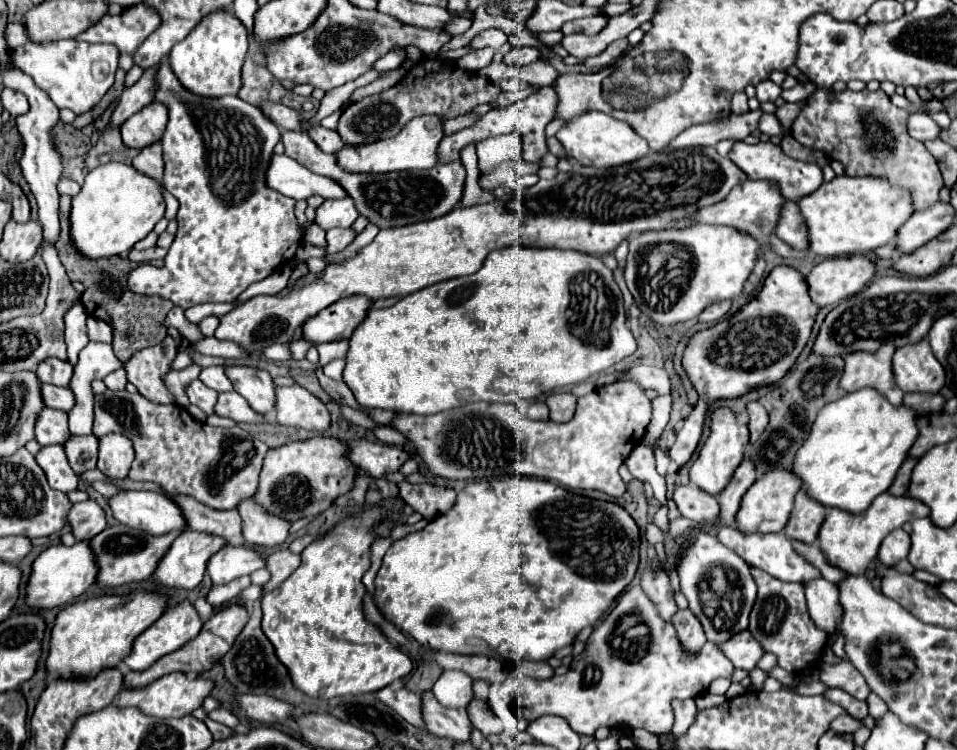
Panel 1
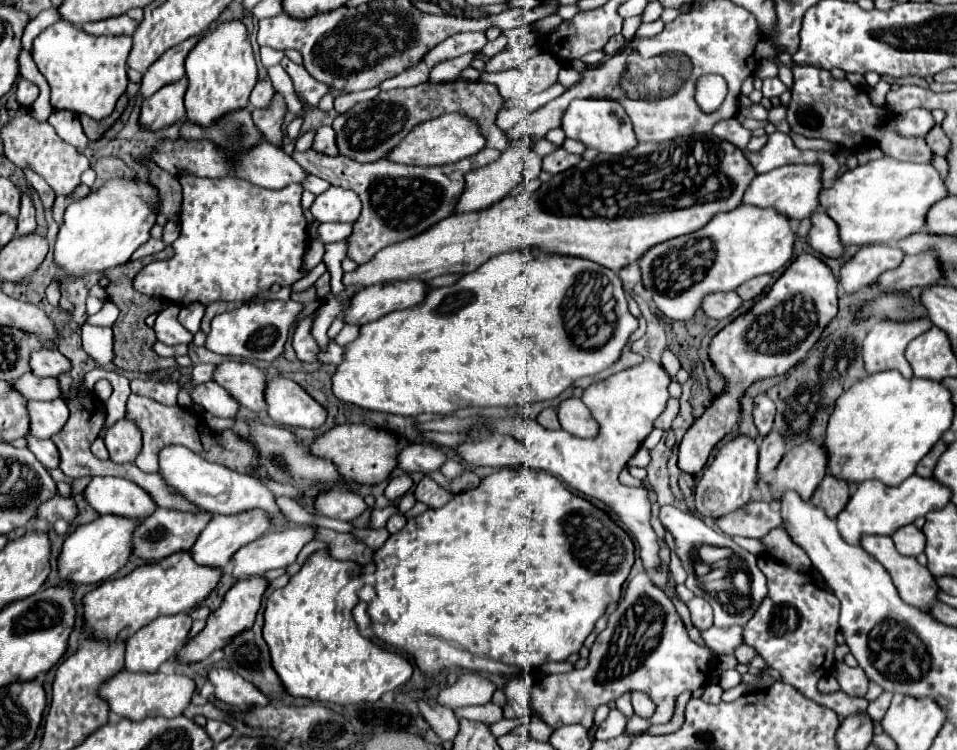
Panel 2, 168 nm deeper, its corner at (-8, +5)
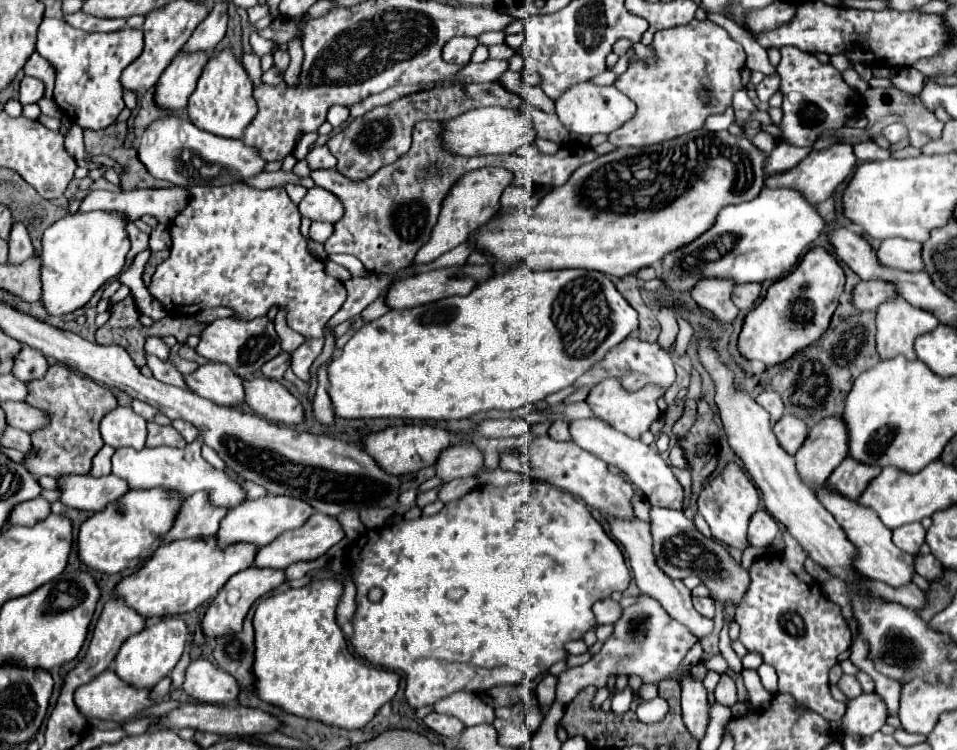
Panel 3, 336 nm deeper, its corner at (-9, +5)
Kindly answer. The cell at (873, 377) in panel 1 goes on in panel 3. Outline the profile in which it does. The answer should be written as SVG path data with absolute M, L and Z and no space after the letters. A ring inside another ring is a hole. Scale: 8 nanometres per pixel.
M892 296L890 300L878 306L876 326L876 346L878 354L884 360L894 358L898 354L904 354L908 360L914 360L914 338L924 332L932 332L938 326L938 320L934 322L934 316L930 312L912 306L900 296Z

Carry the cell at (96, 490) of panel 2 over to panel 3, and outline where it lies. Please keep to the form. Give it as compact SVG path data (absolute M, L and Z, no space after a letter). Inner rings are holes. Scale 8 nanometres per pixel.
M58 476L56 488L60 490L60 502L68 508L100 512L106 504L118 500L122 492L128 492L128 484L118 476Z

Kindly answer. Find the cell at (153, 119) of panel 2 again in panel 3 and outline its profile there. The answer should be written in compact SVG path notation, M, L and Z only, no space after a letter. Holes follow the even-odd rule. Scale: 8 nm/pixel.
M178 52L156 84L156 104L174 110L184 108L208 58L206 52Z

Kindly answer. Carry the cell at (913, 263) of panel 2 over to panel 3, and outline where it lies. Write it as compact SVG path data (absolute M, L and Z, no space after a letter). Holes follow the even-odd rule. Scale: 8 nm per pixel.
M868 280L858 282L852 290L852 304L858 310L876 310L886 298L894 296L894 286L884 280Z

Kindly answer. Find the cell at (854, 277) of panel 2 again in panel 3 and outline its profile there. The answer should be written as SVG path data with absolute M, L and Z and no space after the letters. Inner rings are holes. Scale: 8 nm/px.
M904 238L882 240L878 258L888 268L898 268L898 270L906 270L906 272L924 270L922 244L914 242L914 240L904 240Z

